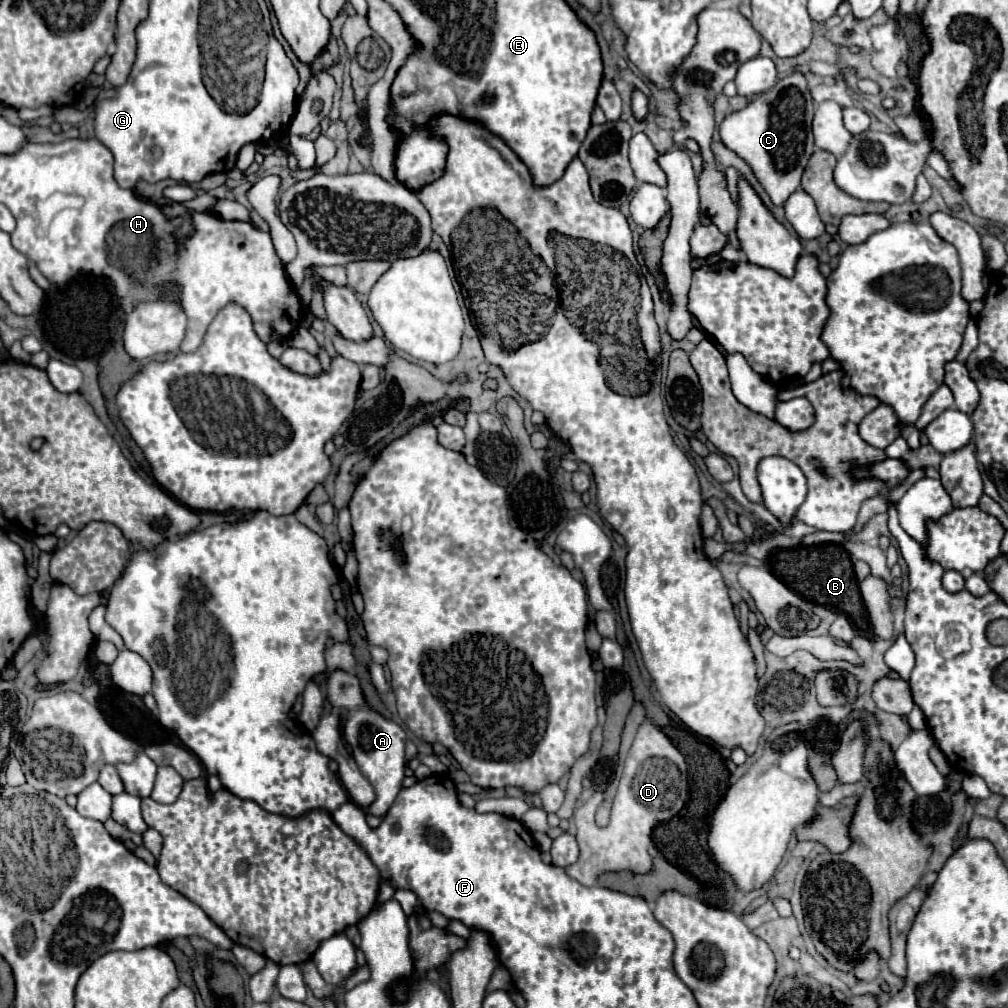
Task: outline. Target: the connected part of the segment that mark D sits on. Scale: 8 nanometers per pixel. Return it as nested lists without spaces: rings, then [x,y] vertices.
[[[650,721],[638,727],[636,739],[624,763],[624,773],[614,797],[610,823],[598,827],[594,821],[576,821],[576,841],[580,857],[566,867],[566,873],[582,885],[594,885],[596,877],[604,871],[634,871],[648,873],[652,859],[648,847],[652,845],[650,833],[658,821],[672,819],[686,803],[688,797],[688,767],[684,755],[672,741]]]

